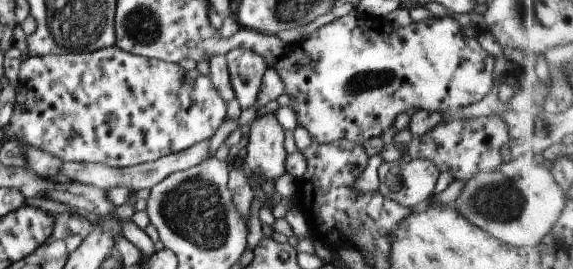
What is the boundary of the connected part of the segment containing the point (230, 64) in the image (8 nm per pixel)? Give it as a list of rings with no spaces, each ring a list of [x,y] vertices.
[[[243,48],[228,51],[224,58],[234,98],[241,110],[249,109],[256,102],[266,63],[260,55]]]

